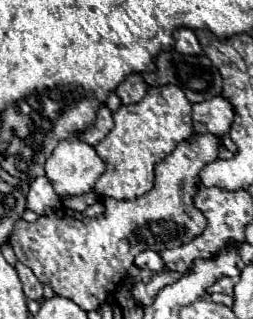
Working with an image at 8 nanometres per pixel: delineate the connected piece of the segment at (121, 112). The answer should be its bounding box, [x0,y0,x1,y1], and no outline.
[94,85,194,201]

